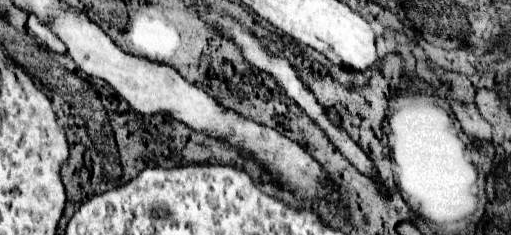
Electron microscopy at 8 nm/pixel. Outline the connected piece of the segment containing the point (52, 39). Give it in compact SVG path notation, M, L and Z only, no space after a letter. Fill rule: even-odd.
M30 16L28 18L28 28L34 32L34 36L46 44L52 52L56 54L66 54L66 46L62 44L62 40L58 40L58 36L54 36L54 32L50 32L50 26L44 20L38 20L38 16Z

